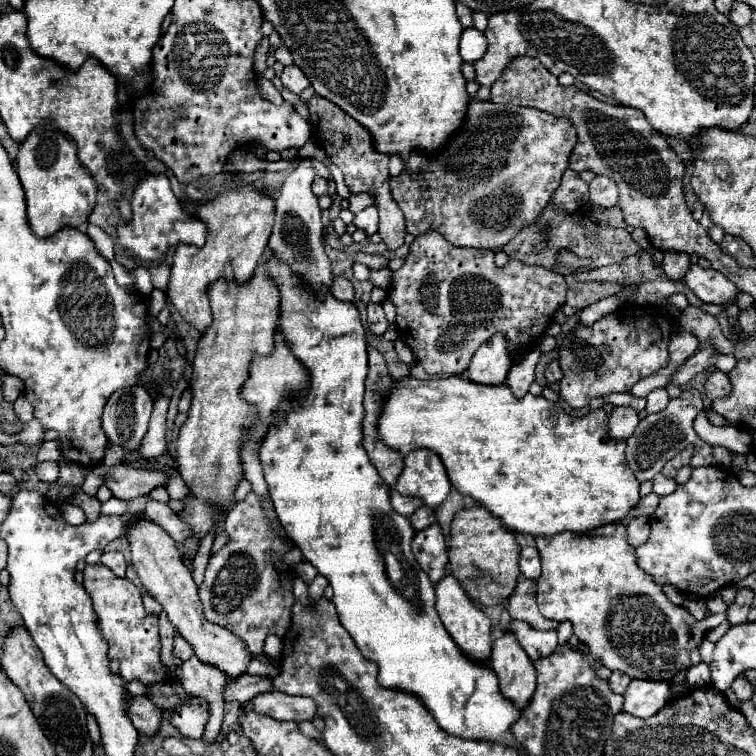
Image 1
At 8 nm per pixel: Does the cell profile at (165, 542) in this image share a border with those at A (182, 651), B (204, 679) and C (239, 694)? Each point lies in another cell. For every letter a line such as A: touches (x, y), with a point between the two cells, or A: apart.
A: touches (188, 641)
B: touches (211, 664)
C: touches (238, 678)

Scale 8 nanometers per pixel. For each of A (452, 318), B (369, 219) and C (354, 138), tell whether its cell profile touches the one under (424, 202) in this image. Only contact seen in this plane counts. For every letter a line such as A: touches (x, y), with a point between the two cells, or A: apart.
A: touches (452, 243)
B: apart
C: touches (397, 205)

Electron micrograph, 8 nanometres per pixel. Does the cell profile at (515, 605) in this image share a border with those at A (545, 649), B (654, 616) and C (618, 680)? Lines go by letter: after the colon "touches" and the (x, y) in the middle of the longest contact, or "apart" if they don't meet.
A: touches (533, 627)
B: touches (539, 609)
C: apart

